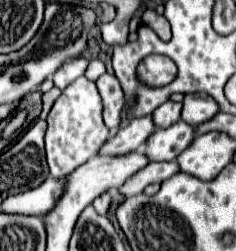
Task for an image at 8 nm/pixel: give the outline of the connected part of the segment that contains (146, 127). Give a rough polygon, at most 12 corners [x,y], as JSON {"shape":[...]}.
{"shape":[[152,114],[132,118],[100,154],[134,152],[158,130]]}

